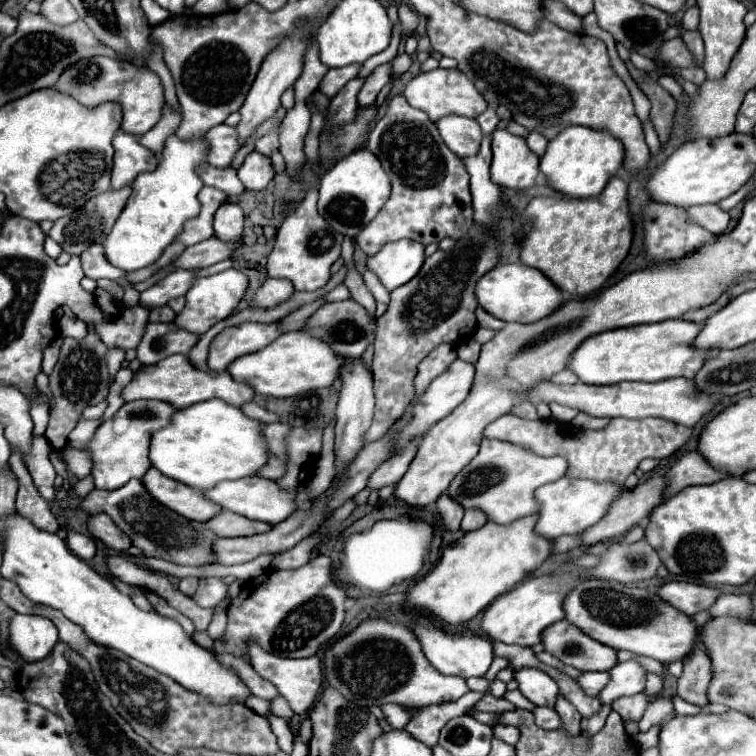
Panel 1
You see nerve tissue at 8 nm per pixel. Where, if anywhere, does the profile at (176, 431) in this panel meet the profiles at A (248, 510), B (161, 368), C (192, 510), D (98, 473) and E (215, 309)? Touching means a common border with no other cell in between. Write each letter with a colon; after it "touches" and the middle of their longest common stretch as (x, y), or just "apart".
A: touches (229, 479)
B: touches (211, 399)
C: touches (176, 479)
D: touches (151, 436)
E: apart

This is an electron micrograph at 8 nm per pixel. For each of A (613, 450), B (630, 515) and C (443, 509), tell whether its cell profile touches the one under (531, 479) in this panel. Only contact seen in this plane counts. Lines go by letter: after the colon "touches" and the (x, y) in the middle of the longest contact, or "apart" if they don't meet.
A: touches (531, 450)
B: apart
C: touches (455, 501)

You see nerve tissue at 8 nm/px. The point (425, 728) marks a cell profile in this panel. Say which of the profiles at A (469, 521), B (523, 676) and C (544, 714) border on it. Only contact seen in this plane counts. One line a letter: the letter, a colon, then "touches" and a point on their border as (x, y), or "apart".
A: apart
B: apart
C: apart

